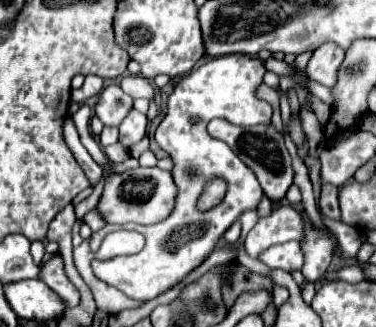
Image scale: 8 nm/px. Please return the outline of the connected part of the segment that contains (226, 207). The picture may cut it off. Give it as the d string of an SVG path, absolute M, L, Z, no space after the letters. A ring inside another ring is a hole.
M227 54L221 58L205 60L201 66L191 70L189 74L181 76L181 80L175 84L173 94L167 102L167 114L161 120L161 124L155 130L157 144L173 158L173 178L177 182L179 190L177 204L173 214L159 224L141 226L141 224L125 224L115 226L107 224L103 230L93 234L91 250L99 250L103 238L119 228L125 230L137 230L145 236L147 244L139 254L131 256L119 256L109 260L93 260L93 274L103 280L109 286L119 288L129 298L137 300L151 300L171 288L173 284L181 282L193 268L197 268L215 248L217 240L223 236L223 232L241 216L241 212L249 208L257 208L259 200L263 196L263 190L249 166L239 162L237 154L229 150L229 146L223 140L215 140L207 132L207 124L213 118L225 118L227 122L240 127L249 127L257 124L271 122L273 108L259 100L255 96L257 86L263 82L265 74L263 60L257 56L245 56L245 54ZM191 118L199 118L197 124L191 124ZM221 176L227 180L227 196L225 200L209 210L199 212L195 208L199 194L205 188L205 182Z

